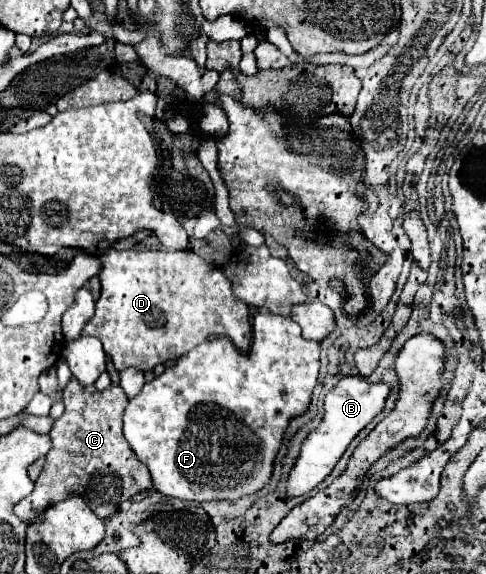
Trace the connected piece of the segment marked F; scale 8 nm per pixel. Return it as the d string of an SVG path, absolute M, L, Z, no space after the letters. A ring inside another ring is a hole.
M257 314L255 316L255 336L253 336L253 342L251 342L247 352L241 352L239 348L235 348L229 338L209 338L207 342L193 348L189 354L181 356L177 360L177 364L169 366L161 376L155 376L151 382L147 382L143 386L143 390L133 400L129 400L129 406L127 406L125 416L123 416L123 422L125 422L123 424L123 434L125 434L127 444L135 452L135 456L151 472L153 488L157 492L165 494L165 496L179 498L179 500L193 500L193 502L205 502L205 500L237 502L239 498L255 494L261 488L265 488L271 480L273 462L275 462L275 456L281 448L281 442L283 442L283 436L285 436L285 430L287 430L291 418L301 416L309 410L311 394L313 394L313 388L315 388L317 376L319 376L319 350L321 350L319 342L305 340L301 336L301 328L291 318L275 316L275 314Z

